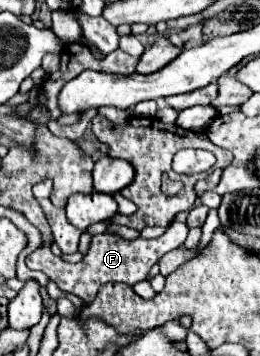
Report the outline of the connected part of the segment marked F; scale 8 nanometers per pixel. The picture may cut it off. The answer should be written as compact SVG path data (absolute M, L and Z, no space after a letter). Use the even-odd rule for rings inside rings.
M174 221L168 227L168 231L158 239L142 239L142 237L138 237L134 241L128 241L128 239L122 239L122 237L112 235L112 233L94 235L90 251L84 255L84 259L80 263L74 263L74 265L62 261L62 257L56 257L50 251L50 245L46 243L46 245L42 245L40 249L36 249L34 253L30 253L26 257L26 265L30 269L46 273L60 287L60 291L72 293L72 295L80 297L84 303L92 303L94 295L100 289L100 285L104 285L108 281L120 281L120 283L126 283L126 285L134 285L138 281L144 281L148 277L150 267L162 255L166 255L172 249L182 247L182 243L186 241L186 235L188 235L188 227L182 221Z

